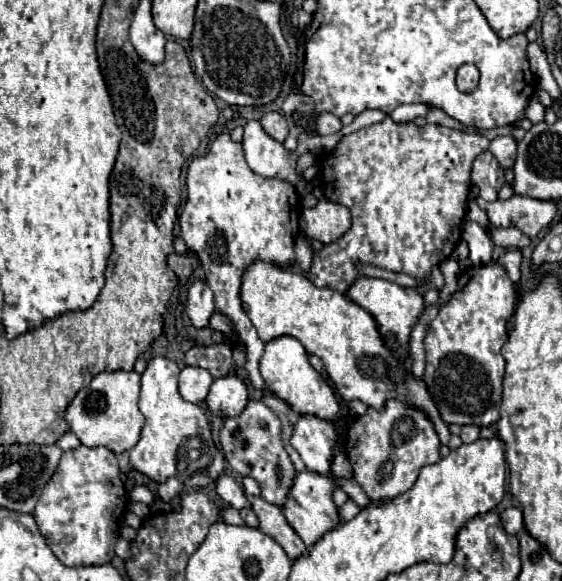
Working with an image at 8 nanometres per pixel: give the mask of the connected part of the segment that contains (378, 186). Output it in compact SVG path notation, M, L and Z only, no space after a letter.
M389 116L383 122L343 136L343 140L333 150L319 154L319 180L327 200L349 208L351 228L339 240L325 244L315 252L307 278L315 286L329 286L339 294L345 294L357 280L357 262L373 264L391 272L403 272L415 280L427 278L431 268L449 258L461 240L467 194L471 188L471 166L473 160L487 148L489 140L479 134L459 132L437 124L395 124Z

